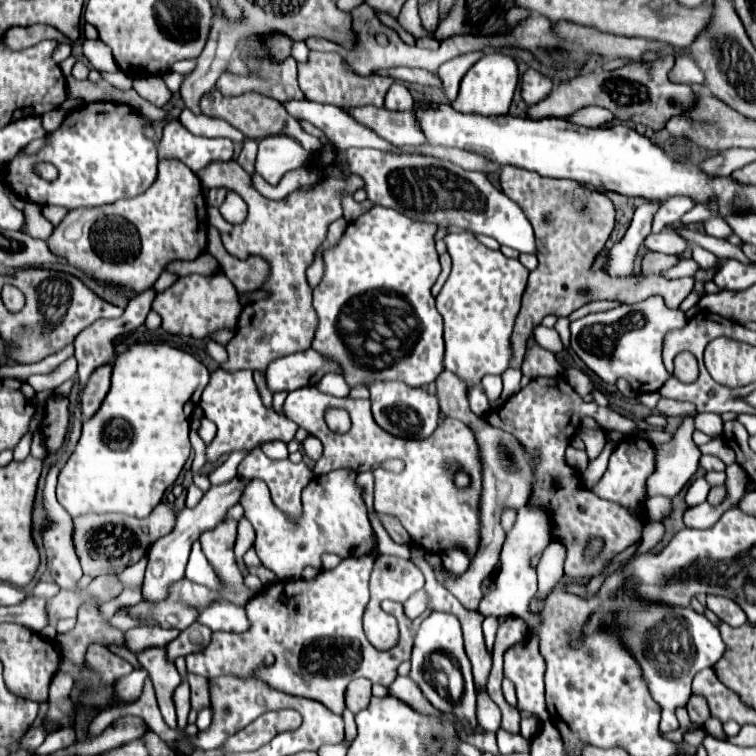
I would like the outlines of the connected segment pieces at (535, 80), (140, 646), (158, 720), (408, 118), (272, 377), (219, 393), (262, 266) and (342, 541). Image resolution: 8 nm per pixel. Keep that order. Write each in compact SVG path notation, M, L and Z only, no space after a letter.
M526 70L520 78L520 92L522 100L528 106L534 106L552 92L552 82L546 76L538 74L536 70Z
M138 626L138 628L132 628L126 632L126 648L132 652L142 652L142 650L152 648L152 646L166 646L178 634L180 634L178 630Z
M150 676L144 680L144 688L142 688L142 696L136 700L136 704L130 706L130 712L134 716L144 718L144 722L150 726L152 732L156 732L164 742L176 742L176 740L185 741L185 734L180 733L178 729L171 729L164 724L158 704L156 704L156 694L154 694L154 686Z
M366 106L350 110L350 116L354 116L360 124L368 126L394 146L428 144L428 138L424 136L414 112L390 112L386 108Z
M310 348L306 352L296 352L274 360L266 372L266 382L270 392L292 392L302 386L318 384L326 372L334 372L334 368L326 368L326 364L318 360L318 352Z
M220 368L212 372L210 384L202 392L200 408L204 410L204 416L210 418L214 424L218 424L216 438L206 446L206 462L218 462L222 456L238 450L254 450L256 446L262 446L272 440L290 442L298 430L298 426L292 420L286 420L286 416L276 414L274 410L268 410L260 398L258 386L252 378L252 372L222 372Z
M210 226L208 252L220 262L222 272L232 280L232 284L238 288L238 292L256 290L262 284L262 280L266 278L266 262L264 260L258 260L258 256L250 256L248 260L238 260L234 256L230 256L222 248L218 230L212 226Z
M334 470L316 476L304 488L304 514L290 520L286 512L276 508L270 492L262 480L252 480L242 494L244 518L256 530L256 554L260 562L272 570L280 580L298 580L306 566L322 568L322 554L336 554L340 558L362 558L376 548L374 530L366 516L362 488L356 484L354 470Z

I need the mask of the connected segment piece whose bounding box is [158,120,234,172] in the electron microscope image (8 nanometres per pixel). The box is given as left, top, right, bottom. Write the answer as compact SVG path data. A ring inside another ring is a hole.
M170 120L164 126L162 144L158 148L162 156L174 156L192 172L200 172L212 162L230 162L234 158L234 146L224 138L200 138L192 136L180 120Z

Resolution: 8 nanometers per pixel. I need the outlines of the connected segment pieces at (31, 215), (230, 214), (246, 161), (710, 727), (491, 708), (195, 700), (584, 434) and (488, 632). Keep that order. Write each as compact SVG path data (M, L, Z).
M28 202L26 208L24 208L24 216L26 216L26 234L34 236L34 238L42 238L42 240L48 240L50 234L54 232L54 224L48 222L40 208L34 204L34 202Z
M228 192L224 204L220 206L220 214L224 216L224 220L228 220L230 224L240 224L246 218L246 202L236 194L236 192Z
M244 140L244 148L238 156L238 164L248 172L254 174L254 162L256 162L256 142L254 140Z
M711 716L704 724L705 729L710 735L718 738L719 740L726 740L727 735L723 731L723 725L719 719Z
M477 692L477 721L484 730L496 733L501 725L501 711L487 692Z
M188 674L188 684L190 684L190 694L192 694L192 708L202 710L206 704L210 704L210 686L208 680L196 674Z
M582 426L582 428L578 430L578 436L580 436L580 438L584 440L584 444L586 444L586 454L588 454L588 458L590 458L590 460L598 458L600 452L604 450L604 446L606 446L606 436L604 436L604 432L602 432L602 430L590 430L590 428Z
M493 616L485 617L482 629L486 646L489 650L492 650L498 629L498 618Z

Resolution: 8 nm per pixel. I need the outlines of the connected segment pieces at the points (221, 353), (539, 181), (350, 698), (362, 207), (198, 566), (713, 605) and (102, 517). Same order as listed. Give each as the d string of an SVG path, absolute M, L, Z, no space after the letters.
M212 339L206 344L205 351L219 364L226 362L228 359L225 347Z
M504 166L500 174L502 192L524 208L530 224L534 226L536 244L538 244L538 268L530 272L526 292L522 296L522 308L514 328L514 364L518 368L526 342L532 336L534 328L542 324L542 318L548 314L570 316L580 306L594 300L590 292L594 292L598 280L594 280L594 272L590 270L594 258L604 248L608 240L608 232L614 228L616 208L612 200L598 192L590 190L574 180L554 180L534 174L530 170L522 170L516 166Z
M358 678L358 680L350 682L350 686L346 690L346 708L352 714L366 708L366 704L370 702L370 696L372 696L370 688L372 688L372 682L366 678Z
M348 192L342 194L342 208L344 208L344 218L346 218L346 220L356 220L356 218L358 218L362 212L366 212L370 206L372 206L370 202L362 202L362 204L354 202L354 198L352 198Z
M194 542L194 546L192 546L192 554L190 554L190 560L186 566L186 578L190 582L206 586L214 592L222 592L222 578L210 566L208 558L204 556L204 552L200 548L200 542Z
M708 596L708 608L726 624L738 628L742 624L746 624L746 614L738 608L738 604L734 604L732 600L726 598L718 598L718 596Z
M160 502L144 520L130 518L126 514L84 514L74 518L72 522L74 522L72 542L80 558L82 570L86 576L98 578L104 574L118 574L122 568L140 562L148 546L152 546L158 538L174 530L176 508L172 502Z

